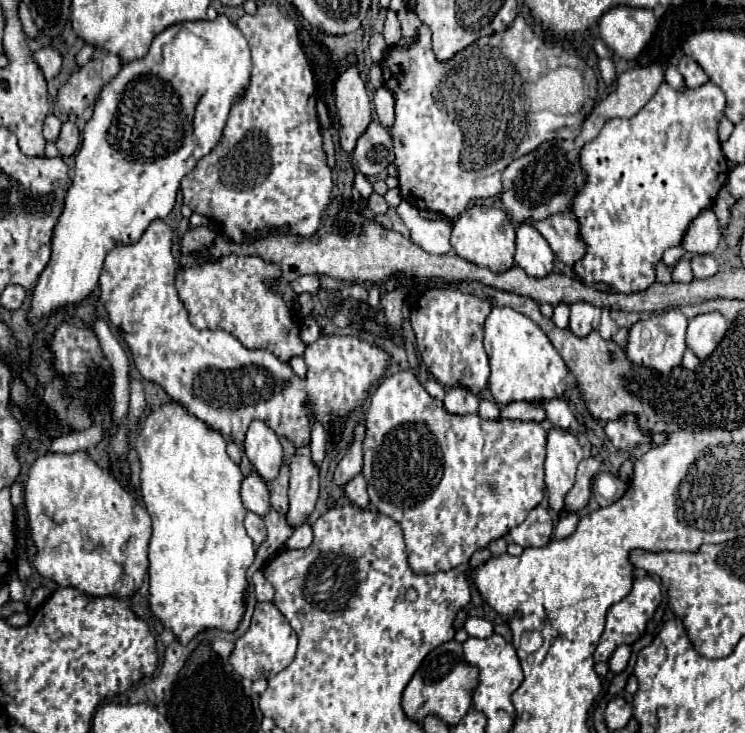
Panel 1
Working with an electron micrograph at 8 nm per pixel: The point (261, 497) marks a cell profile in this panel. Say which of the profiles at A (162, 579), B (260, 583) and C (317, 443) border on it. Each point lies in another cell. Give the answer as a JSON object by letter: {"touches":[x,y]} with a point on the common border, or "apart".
{"A":{"touches":[241,497]},"B":"apart","C":"apart"}

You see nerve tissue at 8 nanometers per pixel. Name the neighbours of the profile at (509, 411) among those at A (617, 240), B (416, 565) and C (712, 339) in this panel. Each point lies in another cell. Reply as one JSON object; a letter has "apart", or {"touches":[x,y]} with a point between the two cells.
{"A":"apart","B":{"touches":[520,419]},"C":"apart"}

